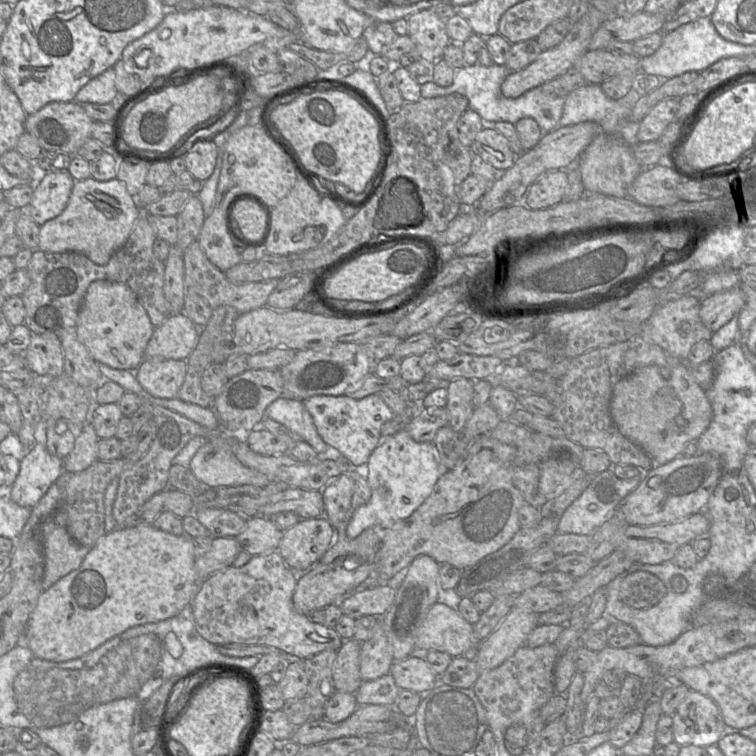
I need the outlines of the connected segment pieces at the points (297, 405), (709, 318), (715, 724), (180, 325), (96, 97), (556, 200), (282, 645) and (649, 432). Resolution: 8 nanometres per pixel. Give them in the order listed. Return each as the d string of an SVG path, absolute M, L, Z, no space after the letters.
M279 397L266 409L265 417L286 426L311 445L320 456L326 456L329 447L320 437L313 418L302 401Z
M740 286L722 290L701 299L700 318L714 333L739 314L744 304L745 295Z
M690 690L672 715L673 738L679 746L717 745L727 733L718 705L708 696Z
M172 313L162 324L154 327L153 334L145 350L145 358L165 358L186 360L195 349L200 328L183 313Z
M110 68L83 86L77 92L74 101L79 104L108 104L116 97L115 72L113 68Z
M564 169L549 171L539 177L526 192L526 207L546 209L559 204L568 187L568 176Z
M270 551L261 555L256 555L242 567L229 566L221 571L218 571L201 583L201 587L195 597L192 599L191 604L188 608L188 615L193 619L198 633L206 639L208 642L217 646L240 643L246 645L259 645L275 647L291 659L307 659L325 650L338 651L342 646L344 640L339 636L334 628L328 628L322 624L311 621L306 615L298 613L293 606L293 593L295 591L298 580L298 574L293 572L284 562L278 551Z
M681 362L673 369L641 367L621 379L612 391L610 415L623 436L647 453L655 465L664 465L680 457L686 444L706 431L713 410L707 392Z

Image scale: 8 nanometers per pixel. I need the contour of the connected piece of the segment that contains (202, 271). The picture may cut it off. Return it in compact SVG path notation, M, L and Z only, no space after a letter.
M198 240L194 241L183 252L183 261L185 290L199 294L212 309L228 305L234 307L241 314L266 306L269 295L277 287L280 280L271 279L262 282L233 283L226 277L223 271L210 262Z

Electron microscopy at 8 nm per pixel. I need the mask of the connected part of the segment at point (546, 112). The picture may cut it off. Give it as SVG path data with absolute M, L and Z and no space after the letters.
M495 63L490 66L483 66L481 64L465 66L455 71L454 81L448 87L439 86L433 81L421 85L421 98L440 97L452 93L462 94L468 99L468 109L477 112L484 120L484 127L485 124L495 124L496 122L510 122L512 124L516 124L522 118L533 118L538 123L543 133L551 132L552 130L557 128L563 113L565 98L560 96L548 95L542 90L541 86L530 89L518 98L506 98L501 93L501 84L510 72L515 71L510 71L505 65L498 65Z

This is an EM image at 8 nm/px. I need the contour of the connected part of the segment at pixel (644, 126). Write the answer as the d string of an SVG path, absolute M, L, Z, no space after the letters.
M670 97L658 102L640 121L639 142L658 140L679 108L679 98Z

